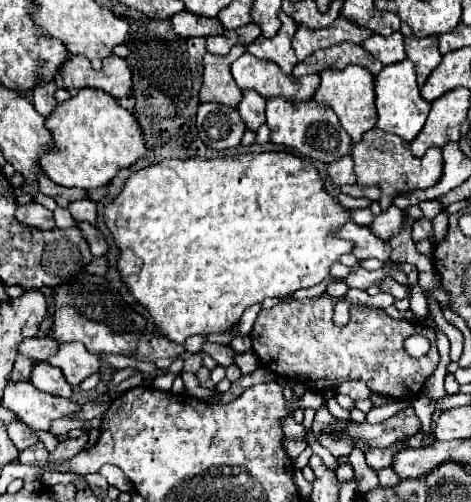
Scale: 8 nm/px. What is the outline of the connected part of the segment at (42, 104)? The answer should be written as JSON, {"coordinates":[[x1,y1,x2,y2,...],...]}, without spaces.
{"coordinates":[[50,80,50,82,42,82,38,86,32,88,32,102,36,106,36,110,44,116,48,116,52,112,52,108,56,106,56,100,54,100,54,90,56,90,56,82]]}

